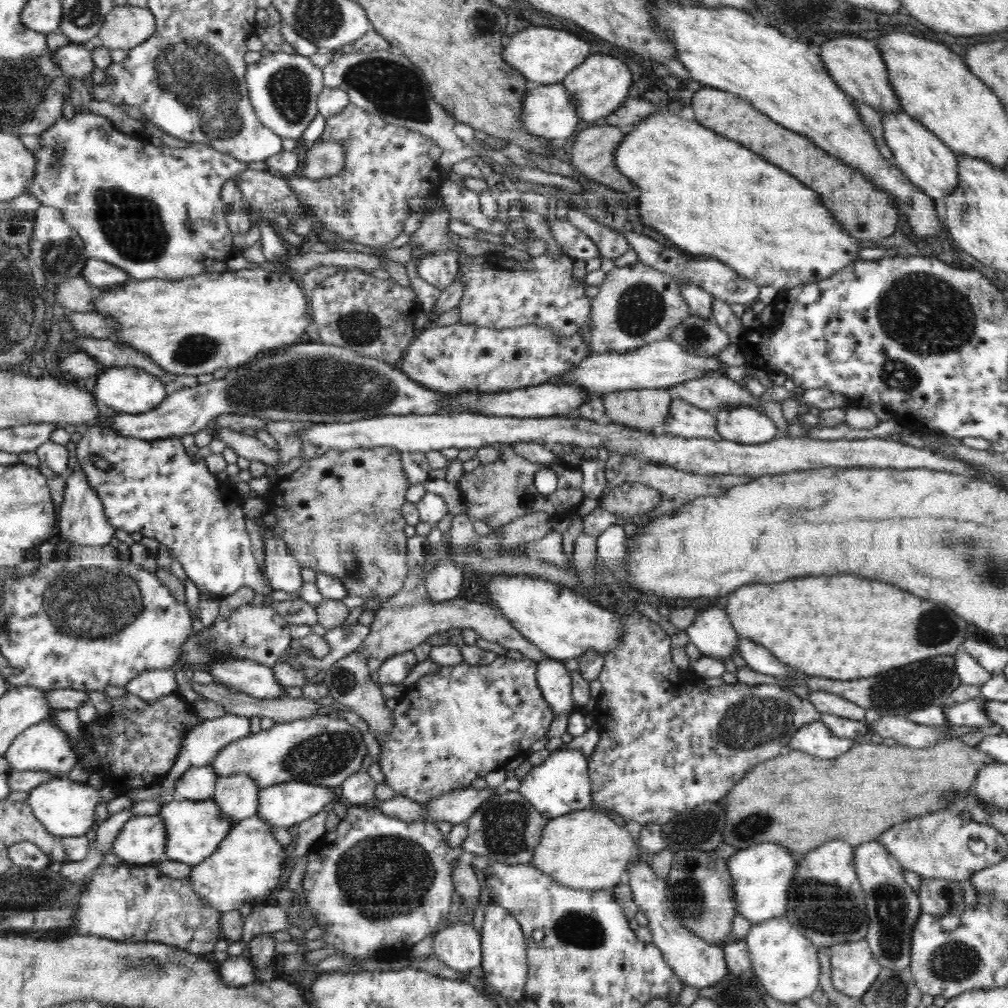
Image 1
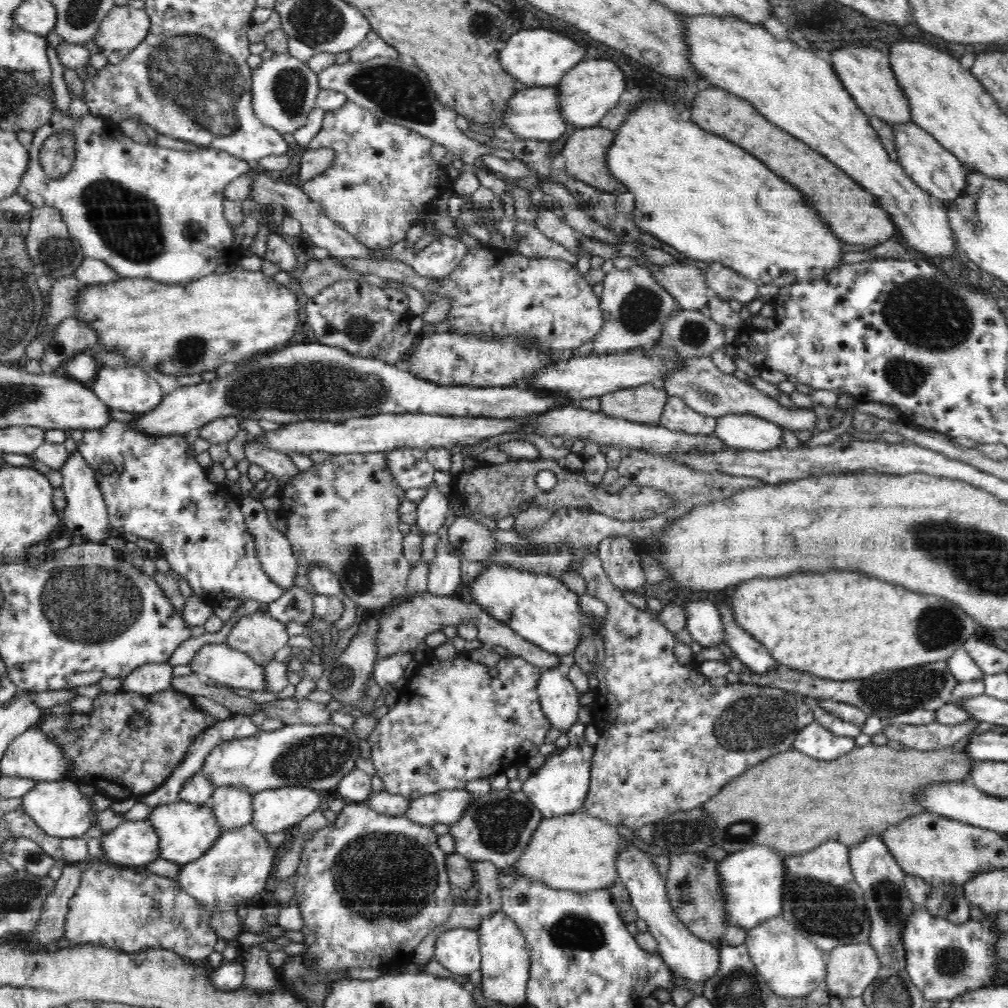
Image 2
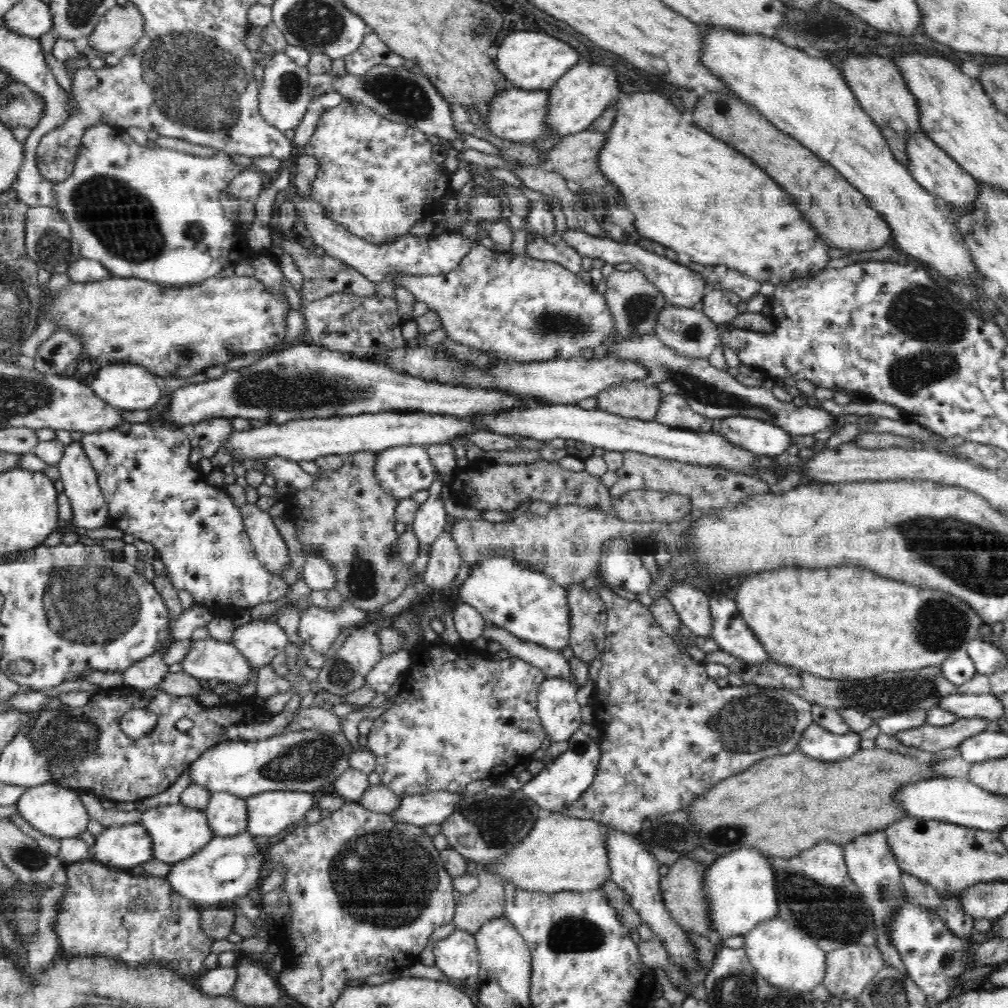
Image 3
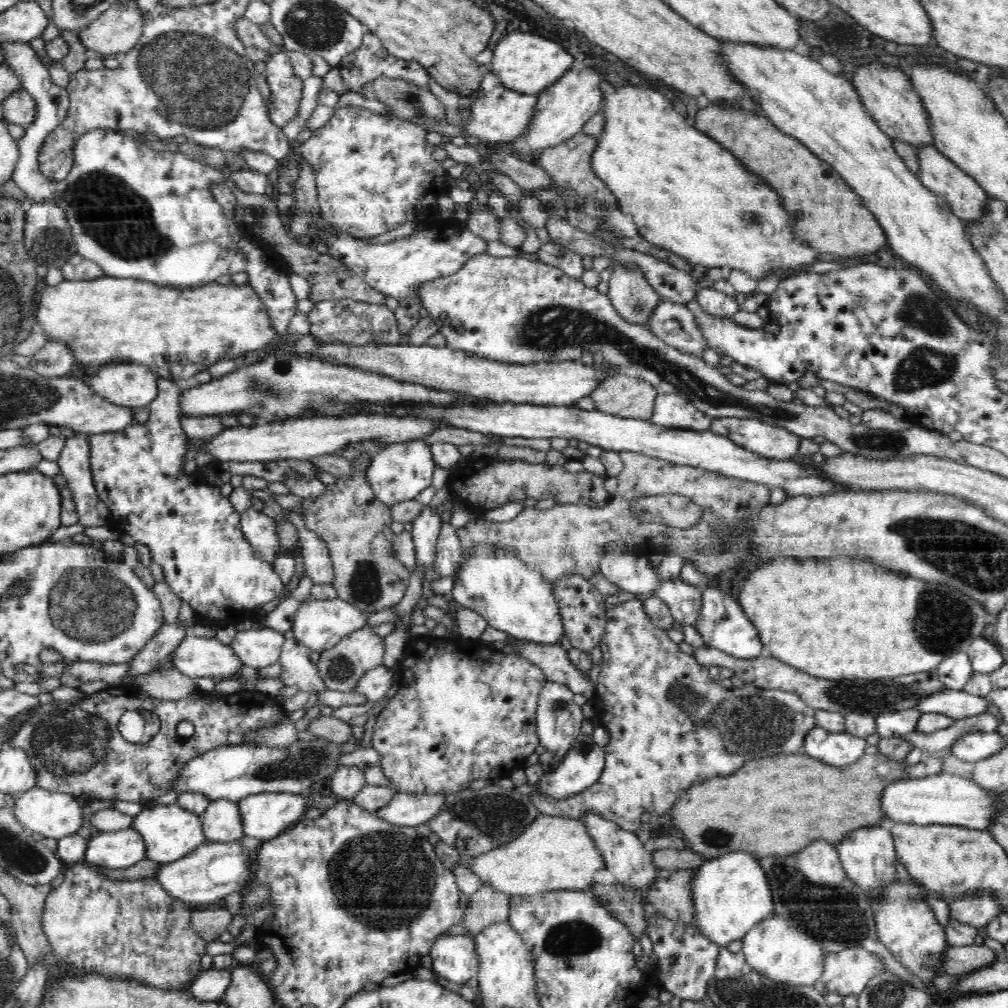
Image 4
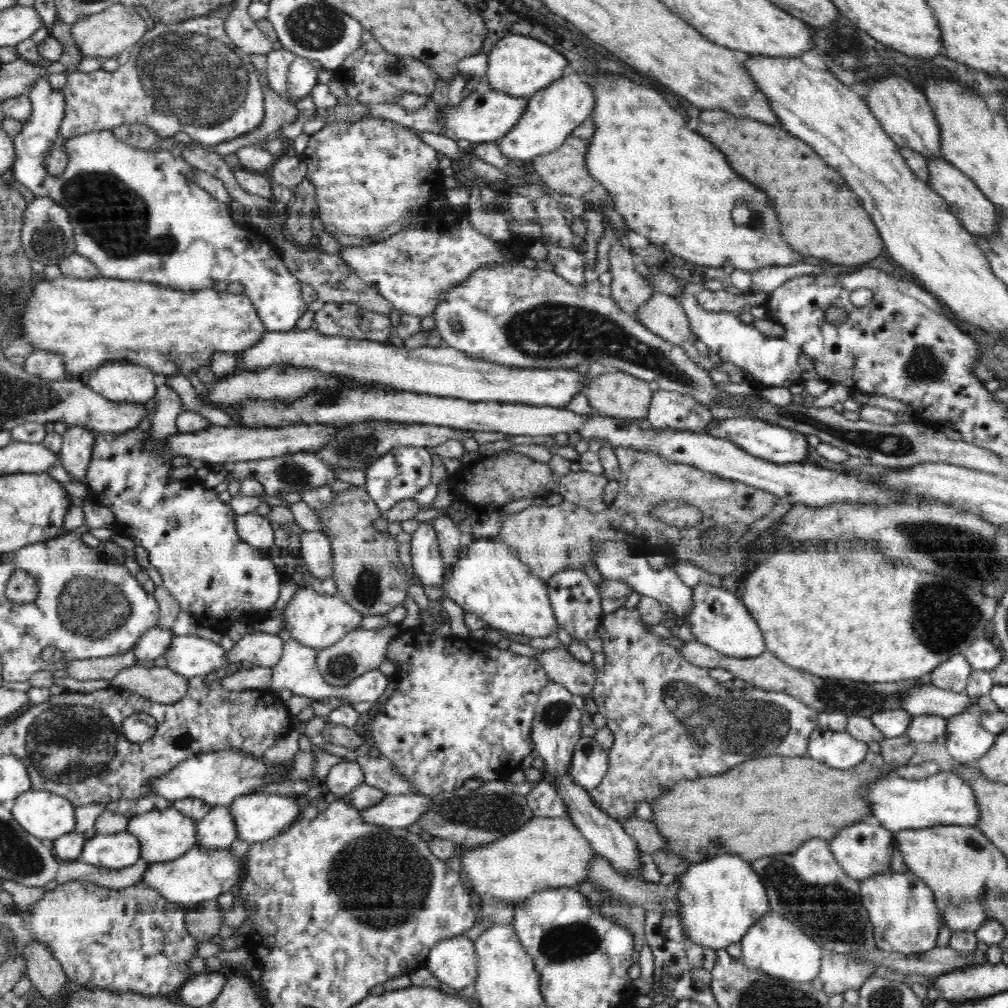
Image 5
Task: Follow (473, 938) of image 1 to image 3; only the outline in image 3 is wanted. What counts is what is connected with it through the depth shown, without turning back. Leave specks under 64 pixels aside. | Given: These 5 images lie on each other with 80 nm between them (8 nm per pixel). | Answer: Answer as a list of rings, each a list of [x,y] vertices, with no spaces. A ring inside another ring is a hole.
[[[455,929],[434,944],[435,965],[450,980],[470,984],[480,970],[479,952],[474,933]]]

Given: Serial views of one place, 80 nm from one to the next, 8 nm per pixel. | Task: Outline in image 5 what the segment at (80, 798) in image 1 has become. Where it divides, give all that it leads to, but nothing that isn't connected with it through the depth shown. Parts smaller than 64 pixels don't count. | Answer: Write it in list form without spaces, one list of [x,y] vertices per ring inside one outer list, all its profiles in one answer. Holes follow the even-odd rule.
[[[30,789],[15,798],[12,814],[28,834],[41,840],[61,837],[75,830],[76,806],[62,795]]]

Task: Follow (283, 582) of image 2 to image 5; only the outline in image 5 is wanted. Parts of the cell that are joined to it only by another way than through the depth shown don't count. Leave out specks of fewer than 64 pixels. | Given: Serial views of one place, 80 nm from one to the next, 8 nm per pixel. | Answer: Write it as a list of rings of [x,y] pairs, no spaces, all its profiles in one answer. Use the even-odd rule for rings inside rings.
[[[250,512],[235,518],[238,536],[266,554],[274,546],[274,531],[266,517]]]

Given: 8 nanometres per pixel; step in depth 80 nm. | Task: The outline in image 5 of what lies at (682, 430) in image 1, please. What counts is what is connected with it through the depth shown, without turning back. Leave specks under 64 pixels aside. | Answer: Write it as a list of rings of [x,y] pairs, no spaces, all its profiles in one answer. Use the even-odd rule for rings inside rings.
[[[660,388],[653,392],[649,408],[645,421],[650,426],[661,429],[704,429],[706,425],[709,425],[714,420],[711,411],[707,410],[706,405],[698,404],[694,397]]]

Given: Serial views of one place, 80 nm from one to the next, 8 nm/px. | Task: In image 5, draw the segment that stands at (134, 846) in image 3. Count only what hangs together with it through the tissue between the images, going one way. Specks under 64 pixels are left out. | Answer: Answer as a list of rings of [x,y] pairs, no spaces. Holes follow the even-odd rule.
[[[127,830],[114,834],[97,833],[83,846],[78,861],[88,864],[119,869],[132,866],[141,859],[140,841]]]

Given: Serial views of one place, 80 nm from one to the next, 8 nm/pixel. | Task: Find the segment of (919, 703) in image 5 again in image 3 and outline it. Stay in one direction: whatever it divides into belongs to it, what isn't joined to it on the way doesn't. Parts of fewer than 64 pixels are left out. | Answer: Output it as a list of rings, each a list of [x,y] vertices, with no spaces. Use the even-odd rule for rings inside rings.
[[[992,693],[989,694],[950,694],[949,697],[941,698],[936,708],[943,708],[953,712],[961,718],[982,718],[988,721],[998,720],[1004,716],[1001,702]]]

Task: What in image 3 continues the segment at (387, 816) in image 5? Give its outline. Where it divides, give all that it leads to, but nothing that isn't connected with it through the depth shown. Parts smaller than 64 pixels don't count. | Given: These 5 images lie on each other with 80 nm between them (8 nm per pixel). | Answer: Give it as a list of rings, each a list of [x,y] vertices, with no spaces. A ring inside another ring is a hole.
[[[434,791],[415,795],[402,795],[399,807],[389,815],[398,822],[426,826],[439,824],[454,812],[456,802],[461,799],[460,792]]]

